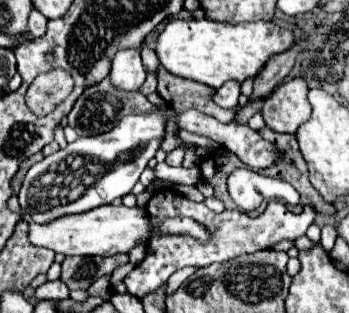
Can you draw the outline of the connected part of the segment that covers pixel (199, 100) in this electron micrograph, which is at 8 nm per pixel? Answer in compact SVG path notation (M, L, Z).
M162 64L158 66L158 94L162 96L162 100L166 100L166 104L174 108L177 114L182 114L184 110L190 110L190 108L196 108L208 116L214 116L216 120L232 122L234 118L232 110L222 110L220 106L214 104L212 100L214 88L194 82L194 80L174 76L166 72Z

